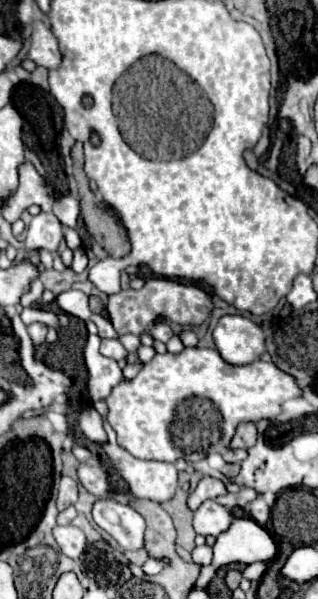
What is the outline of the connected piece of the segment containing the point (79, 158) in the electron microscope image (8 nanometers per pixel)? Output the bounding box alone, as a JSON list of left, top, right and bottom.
[72,143,130,257]

